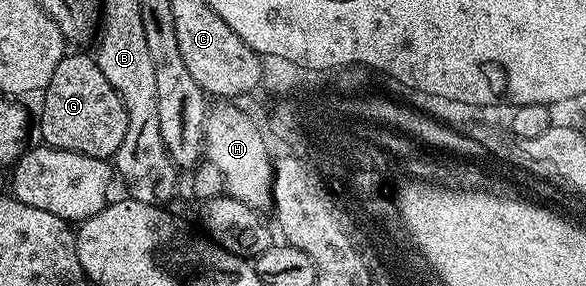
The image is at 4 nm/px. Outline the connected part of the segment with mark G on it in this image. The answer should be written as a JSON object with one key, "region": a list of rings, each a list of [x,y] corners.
{"region":[[[67,53],[56,64],[52,80],[48,80],[42,98],[41,141],[56,149],[83,153],[84,156],[113,159],[124,144],[124,132],[128,132],[128,112],[116,88],[108,84],[97,61],[86,54]]]}

